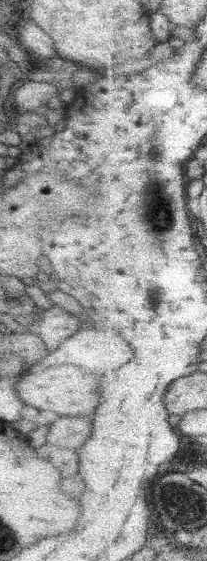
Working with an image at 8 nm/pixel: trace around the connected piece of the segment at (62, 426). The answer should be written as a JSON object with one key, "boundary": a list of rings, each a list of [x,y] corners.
{"boundary":[[[59,417],[51,427],[48,427],[48,431],[45,435],[47,445],[51,443],[55,447],[77,449],[89,437],[91,423],[83,417]]]}

